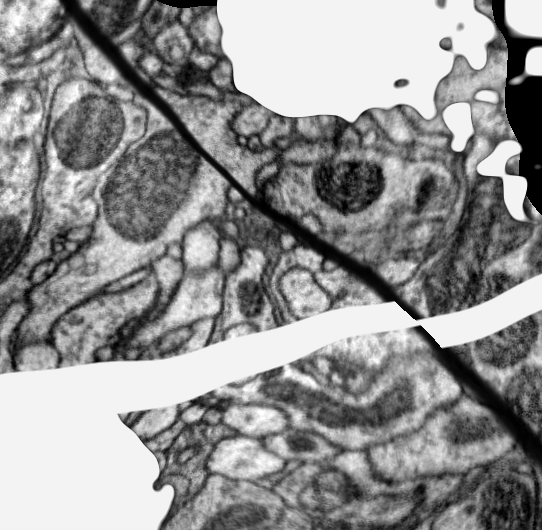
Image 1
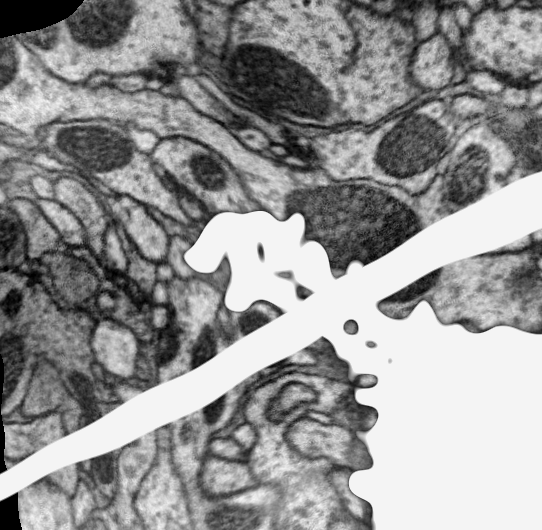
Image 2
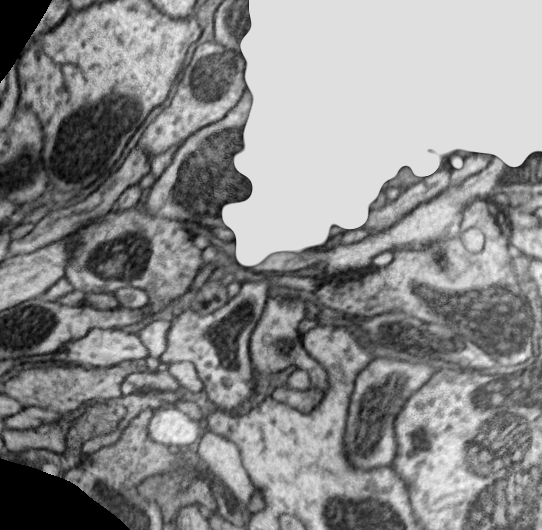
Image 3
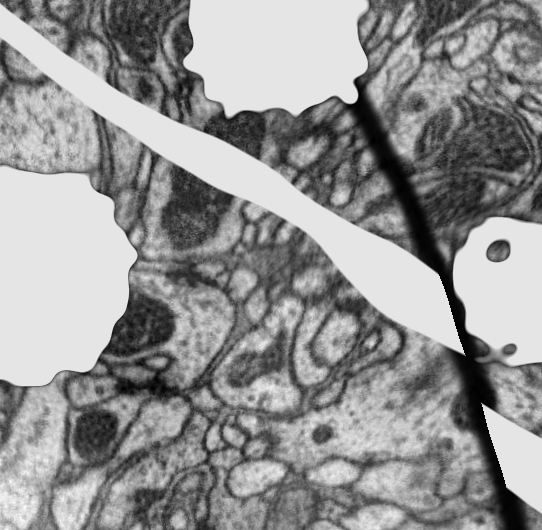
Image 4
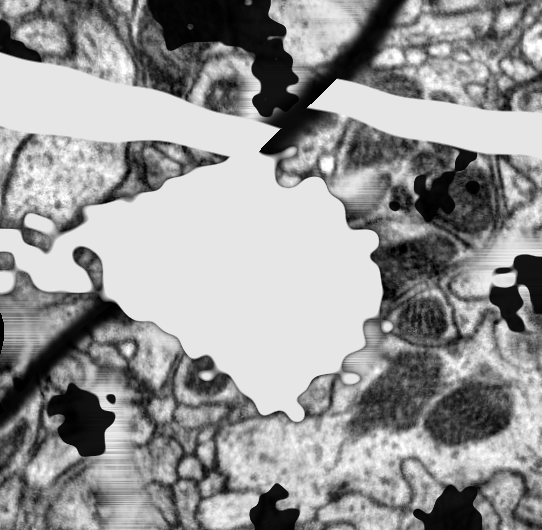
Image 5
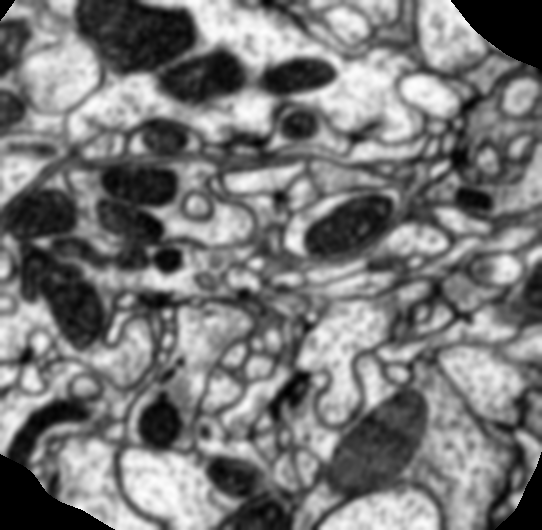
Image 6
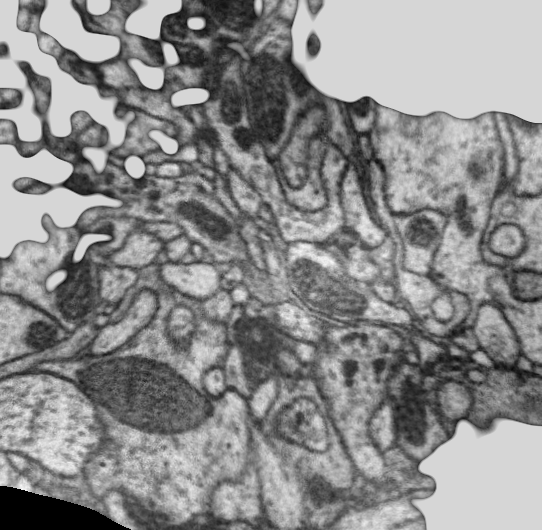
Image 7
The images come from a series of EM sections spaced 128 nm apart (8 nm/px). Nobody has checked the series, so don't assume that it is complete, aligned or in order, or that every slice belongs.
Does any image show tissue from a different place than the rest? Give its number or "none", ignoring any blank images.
none

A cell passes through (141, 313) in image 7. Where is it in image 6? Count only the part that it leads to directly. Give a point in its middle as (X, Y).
(307, 465)

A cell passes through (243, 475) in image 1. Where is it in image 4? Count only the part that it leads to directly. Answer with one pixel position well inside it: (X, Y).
(251, 478)

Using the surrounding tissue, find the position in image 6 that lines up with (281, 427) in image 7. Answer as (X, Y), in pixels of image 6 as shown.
(456, 328)

